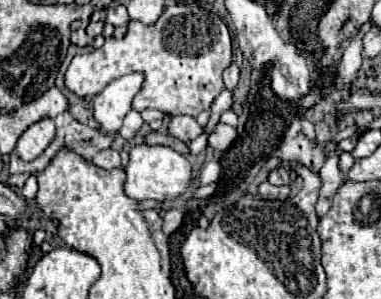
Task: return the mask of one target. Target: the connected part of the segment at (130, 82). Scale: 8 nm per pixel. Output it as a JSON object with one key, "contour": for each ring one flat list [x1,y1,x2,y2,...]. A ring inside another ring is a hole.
{"contour":[[131,72,121,78,111,80,103,92,93,98,95,120,105,132,119,132,123,118,131,110,133,96,141,90,145,76,141,72]]}

